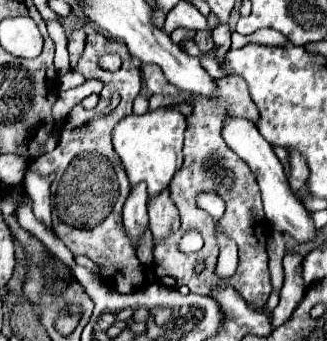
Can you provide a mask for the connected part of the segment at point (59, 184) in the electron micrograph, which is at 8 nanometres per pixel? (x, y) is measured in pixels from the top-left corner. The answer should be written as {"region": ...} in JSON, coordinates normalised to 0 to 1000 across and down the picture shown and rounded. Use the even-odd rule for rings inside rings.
{"region":[[[275,94],[263,106],[257,158],[245,164],[239,188],[226,194],[226,211],[245,211],[263,235],[294,229],[294,235],[318,240],[300,311],[287,323],[257,323],[245,305],[232,305],[196,346],[177,428],[159,446],[116,463],[116,475],[92,481],[86,504],[116,499],[135,516],[171,510],[171,528],[159,534],[159,669],[165,669],[165,680],[214,727],[220,745],[257,745],[294,780],[306,780],[312,815],[324,827],[336,827],[349,839],[349,850],[404,862],[446,833],[446,804],[440,804],[440,780],[416,757],[410,721],[404,721],[398,698],[385,698],[385,674],[373,663],[373,604],[398,569],[398,534],[385,522],[385,504],[373,499],[373,475],[367,475],[361,452],[343,434],[343,381],[385,334],[404,328],[404,299],[434,258],[428,182],[385,147],[379,123],[330,117],[312,100]],[[324,152],[367,158],[373,199],[361,211],[324,211],[300,194],[300,170]],[[343,264],[361,264],[373,293],[343,334],[312,340],[312,323],[336,305]],[[294,633],[324,633],[324,639],[294,657],[287,651]]]}

